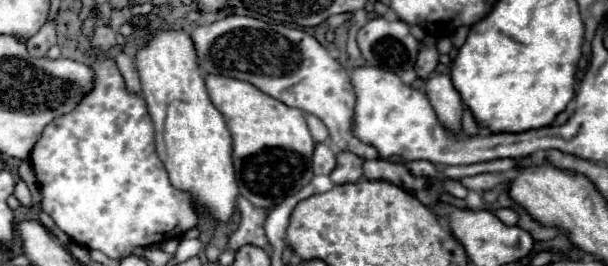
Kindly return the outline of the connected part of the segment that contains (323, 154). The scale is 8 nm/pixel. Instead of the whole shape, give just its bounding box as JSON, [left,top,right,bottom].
[312,143,336,175]

